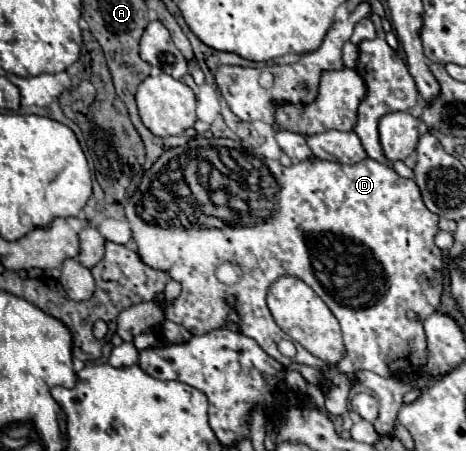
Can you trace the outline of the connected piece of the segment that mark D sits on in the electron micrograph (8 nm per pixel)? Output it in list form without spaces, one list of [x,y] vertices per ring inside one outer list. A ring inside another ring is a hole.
[[[198,136],[186,146],[166,150],[154,162],[154,166],[144,172],[138,190],[126,204],[124,212],[132,226],[140,258],[148,266],[168,272],[170,278],[182,286],[180,296],[170,306],[166,306],[166,318],[182,324],[192,334],[206,334],[226,326],[226,318],[232,310],[232,306],[226,302],[226,296],[232,294],[236,298],[234,308],[240,314],[240,324],[236,330],[254,338],[266,354],[270,354],[282,366],[306,364],[320,368],[322,372],[330,370],[328,362],[312,356],[300,344],[296,344],[298,352],[294,358],[286,358],[278,350],[278,342],[286,338],[286,334],[276,326],[266,306],[266,296],[270,284],[288,274],[304,280],[338,318],[346,346],[344,358],[336,364],[340,374],[354,376],[354,372],[360,370],[370,370],[384,378],[418,374],[418,370],[424,366],[424,360],[428,360],[422,322],[408,320],[406,310],[416,310],[416,314],[424,320],[440,306],[444,262],[442,250],[434,244],[434,236],[438,234],[438,216],[424,206],[416,182],[396,176],[388,164],[366,158],[358,164],[346,166],[340,162],[310,158],[284,168],[278,160],[268,160],[250,148],[244,148],[236,140]],[[174,166],[180,166],[180,170],[184,166],[198,168],[198,176],[202,176],[200,184],[208,194],[206,204],[200,204],[198,198],[194,198],[194,194],[184,184],[184,178],[178,180],[178,184],[174,182],[178,176],[174,174]],[[258,200],[264,200],[266,208],[258,206],[262,204]],[[224,262],[234,262],[242,268],[242,276],[234,286],[226,286],[214,276],[216,268]]]

